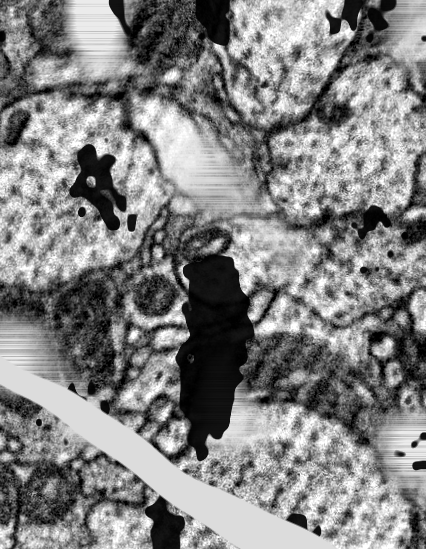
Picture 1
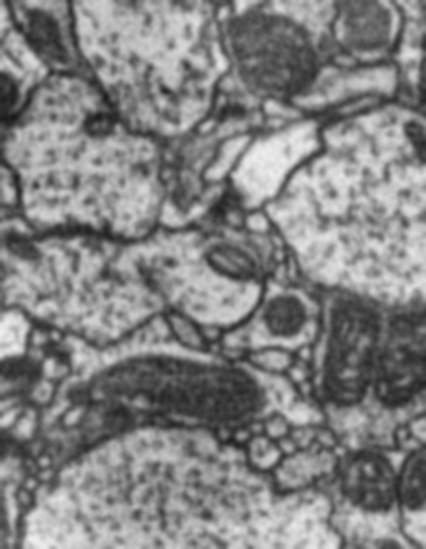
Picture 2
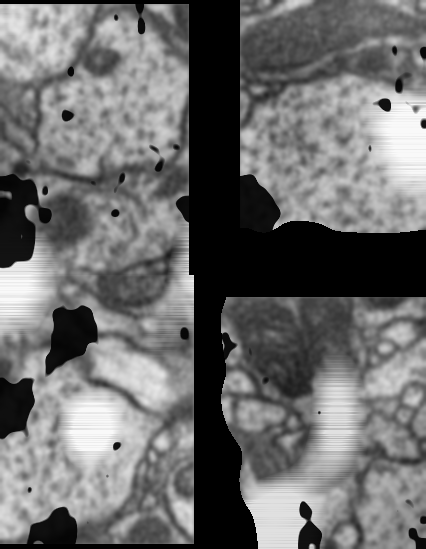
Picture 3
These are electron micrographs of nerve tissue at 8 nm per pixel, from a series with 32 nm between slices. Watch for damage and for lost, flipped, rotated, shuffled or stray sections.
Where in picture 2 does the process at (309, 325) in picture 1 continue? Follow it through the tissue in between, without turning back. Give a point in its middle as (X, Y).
(150, 370)

